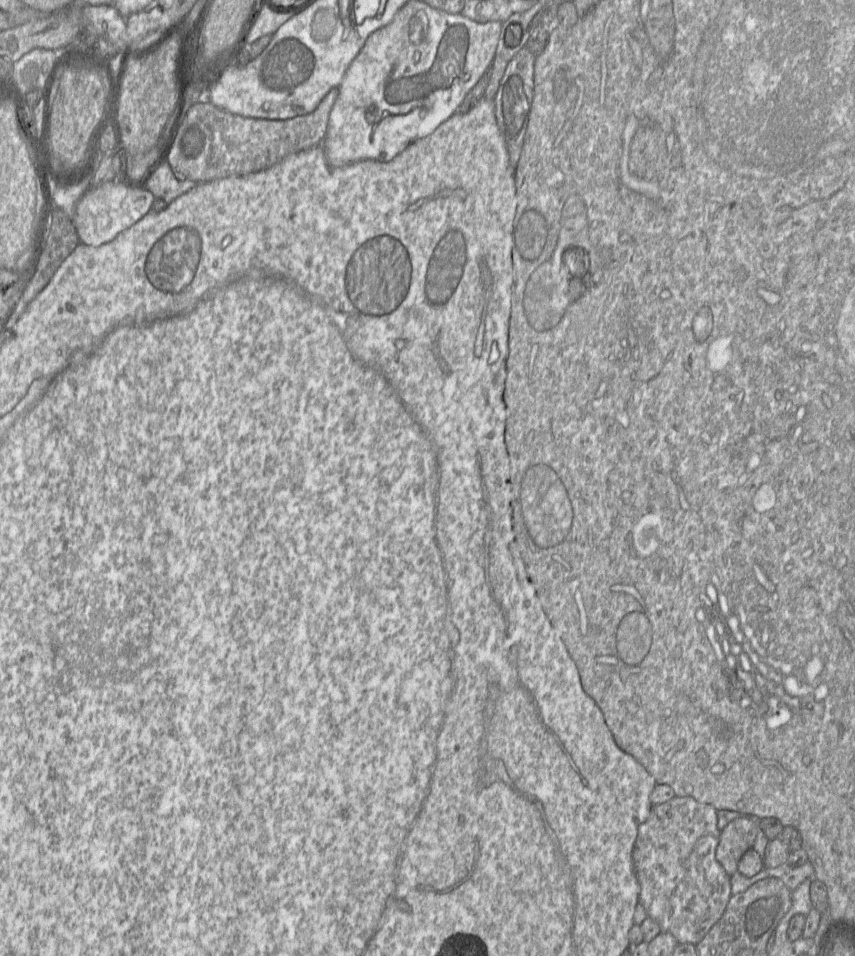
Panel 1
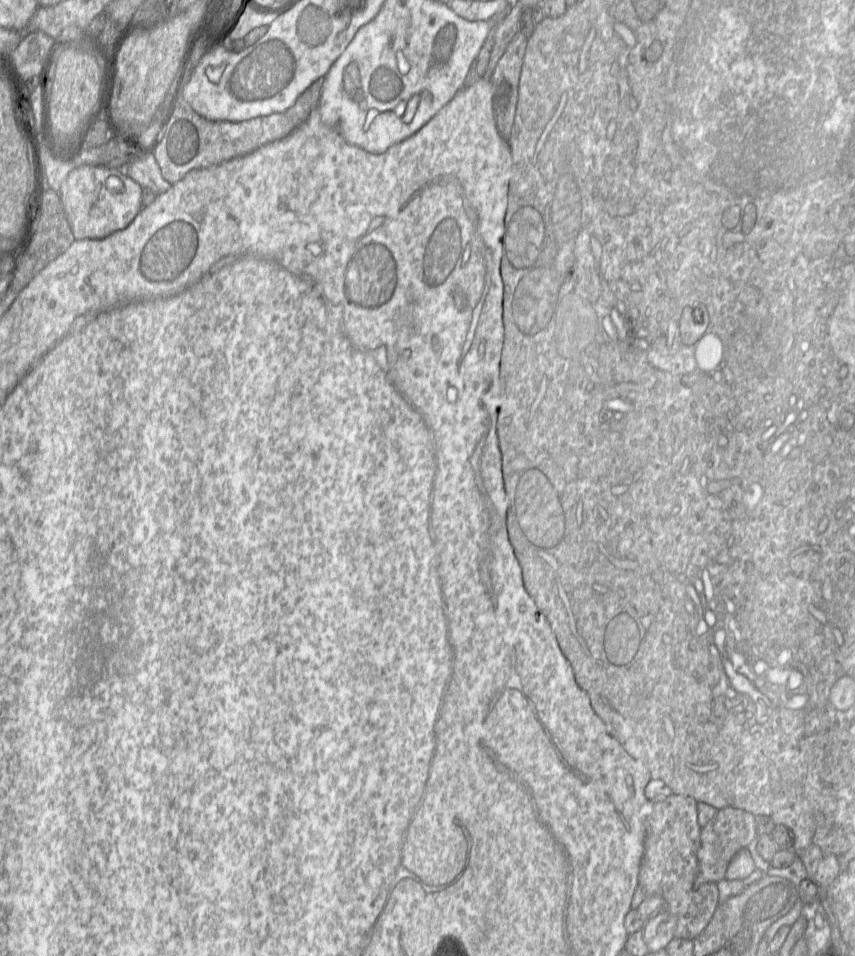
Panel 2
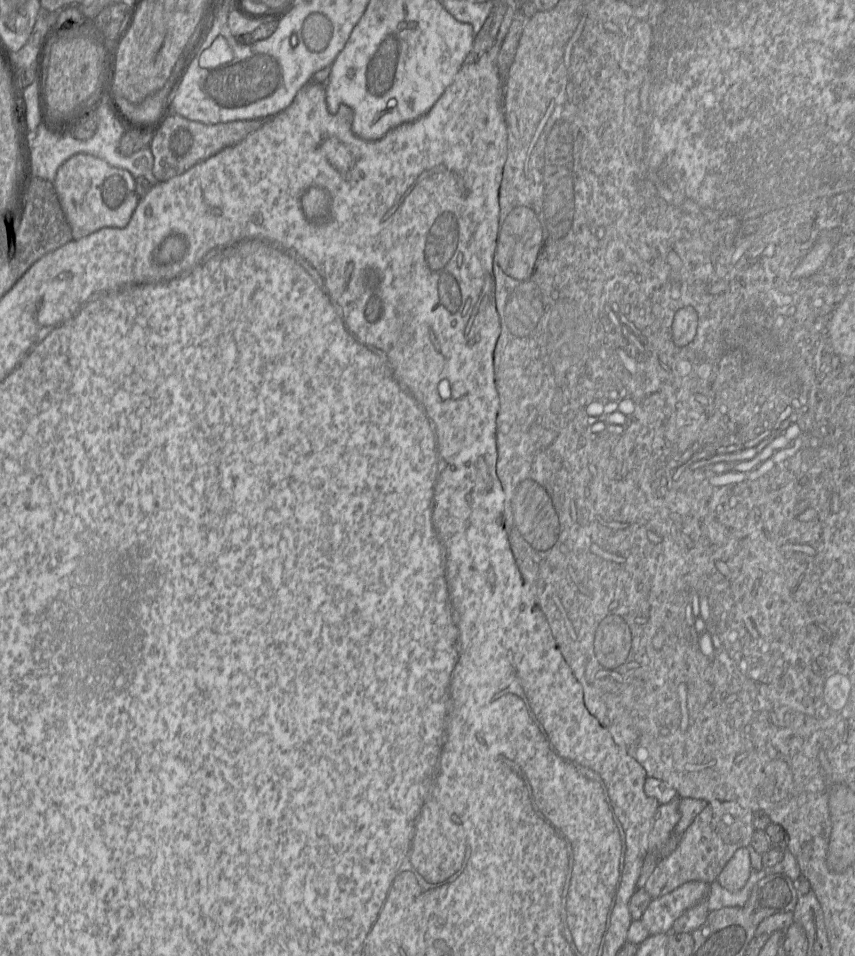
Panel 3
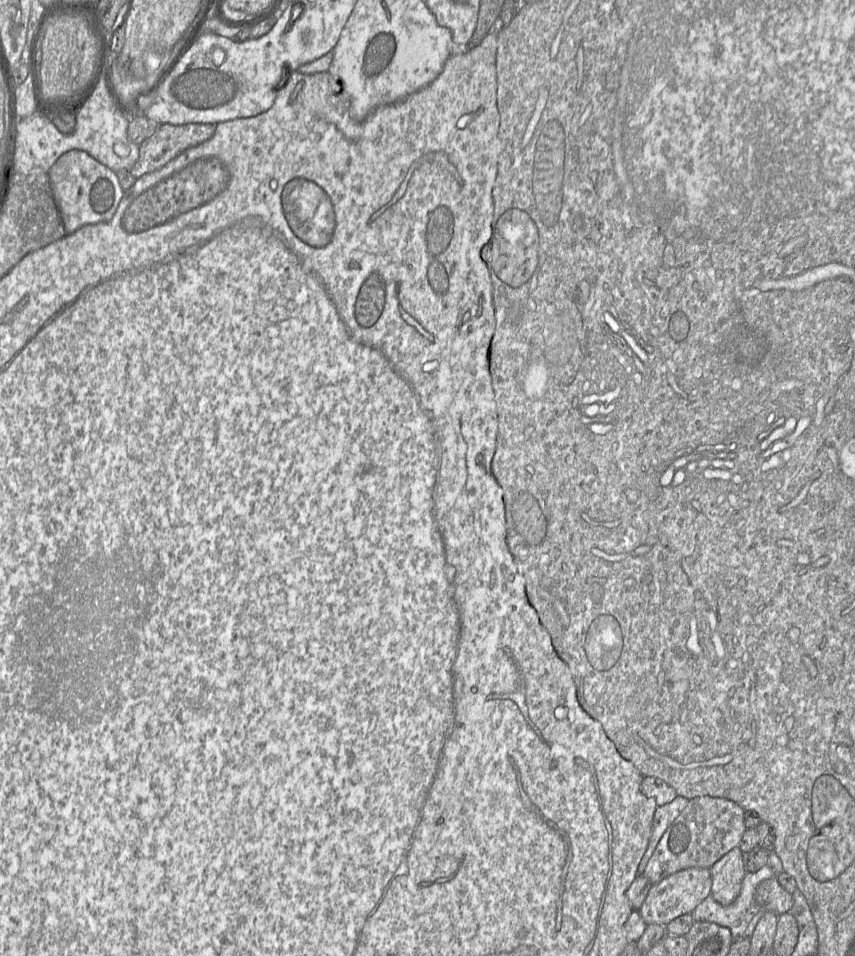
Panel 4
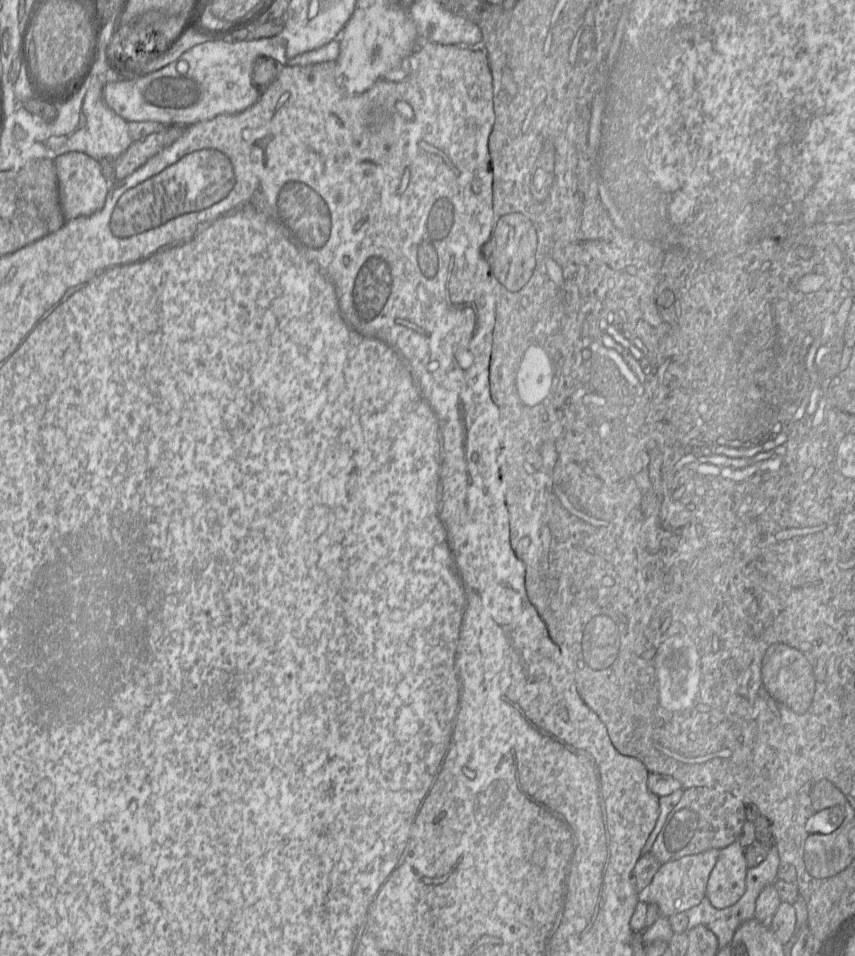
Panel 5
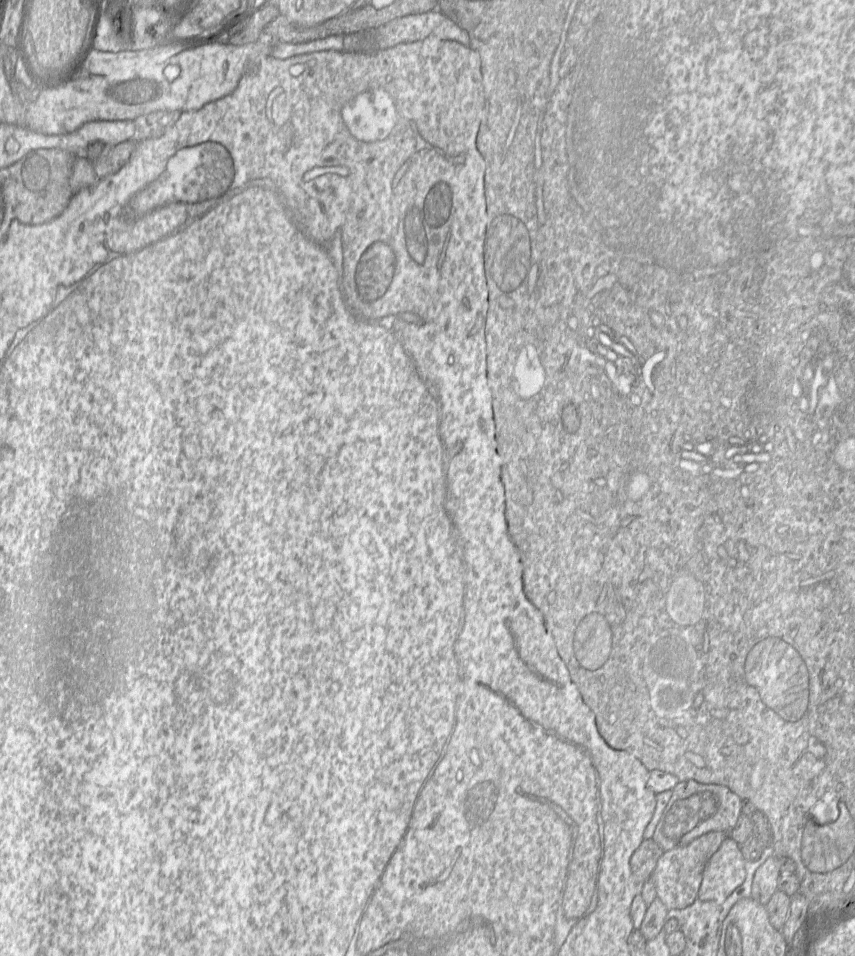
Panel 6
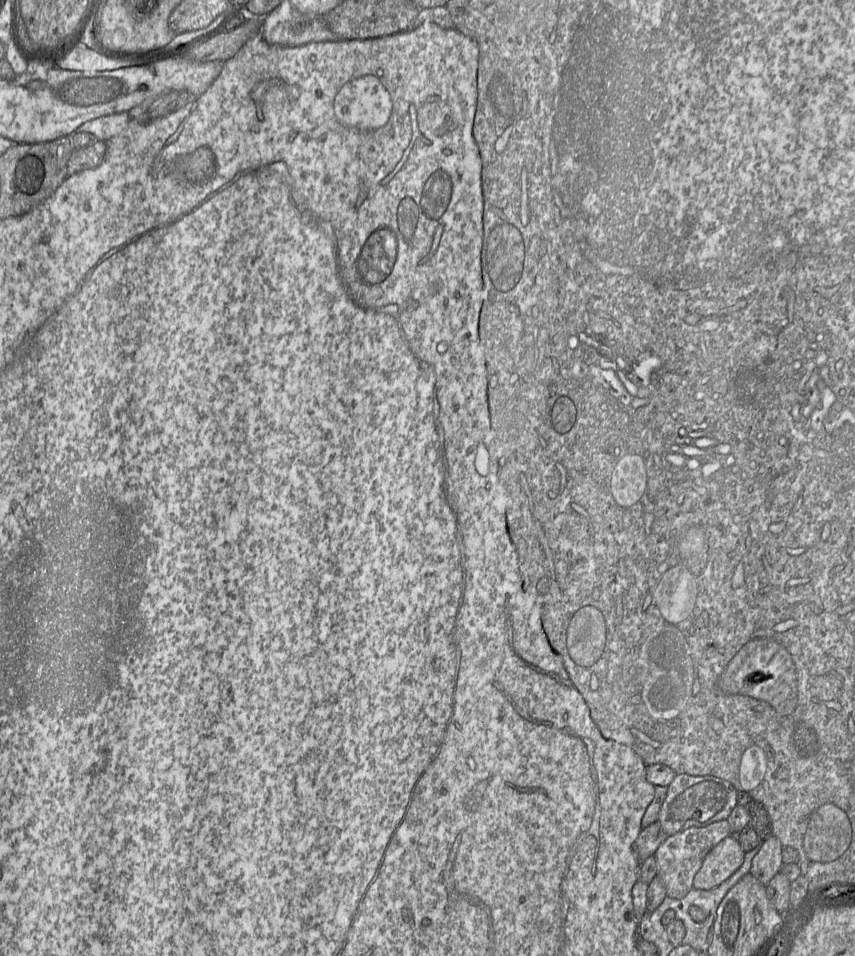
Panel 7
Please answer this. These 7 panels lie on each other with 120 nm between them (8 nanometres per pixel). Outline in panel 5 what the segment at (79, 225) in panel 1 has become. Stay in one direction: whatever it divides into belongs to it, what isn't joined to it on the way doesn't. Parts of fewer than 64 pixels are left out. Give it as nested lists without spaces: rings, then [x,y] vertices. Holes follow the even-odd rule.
[[[70,151],[54,159],[54,164],[65,223],[80,216],[92,215],[103,208],[111,184],[105,178],[97,160],[83,152]]]

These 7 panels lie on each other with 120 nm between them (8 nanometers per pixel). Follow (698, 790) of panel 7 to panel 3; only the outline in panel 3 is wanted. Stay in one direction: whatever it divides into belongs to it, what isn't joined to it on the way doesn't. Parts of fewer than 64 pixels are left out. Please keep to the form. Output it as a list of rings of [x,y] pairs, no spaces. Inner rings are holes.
[[[713,800],[682,834],[677,848],[659,859],[644,889],[652,899],[670,893],[689,881],[716,881],[725,865],[741,847],[749,847],[755,828],[753,812],[736,802]]]

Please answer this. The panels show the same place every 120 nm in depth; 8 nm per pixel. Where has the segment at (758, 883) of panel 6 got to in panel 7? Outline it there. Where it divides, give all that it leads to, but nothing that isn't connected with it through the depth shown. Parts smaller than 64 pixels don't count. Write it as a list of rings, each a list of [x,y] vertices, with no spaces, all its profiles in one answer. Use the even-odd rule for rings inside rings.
[[[774,835],[768,836],[752,860],[750,873],[764,886],[767,886],[773,877],[783,867],[783,845]]]

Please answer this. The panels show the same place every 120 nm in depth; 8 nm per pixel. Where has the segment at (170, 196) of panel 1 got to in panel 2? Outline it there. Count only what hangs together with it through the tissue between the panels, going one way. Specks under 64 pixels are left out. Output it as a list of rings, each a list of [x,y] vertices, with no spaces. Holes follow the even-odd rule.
[[[154,153],[137,155],[119,170],[126,173],[140,186],[152,189],[156,194],[164,193],[172,186],[163,178]]]

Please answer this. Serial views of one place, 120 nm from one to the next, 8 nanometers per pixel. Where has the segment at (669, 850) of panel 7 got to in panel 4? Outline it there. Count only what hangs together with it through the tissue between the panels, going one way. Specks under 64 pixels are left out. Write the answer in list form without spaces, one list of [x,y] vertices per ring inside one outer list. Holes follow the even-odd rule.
[[[688,868],[653,884],[639,912],[647,925],[667,926],[677,917],[692,913],[710,894],[712,875],[709,868]]]

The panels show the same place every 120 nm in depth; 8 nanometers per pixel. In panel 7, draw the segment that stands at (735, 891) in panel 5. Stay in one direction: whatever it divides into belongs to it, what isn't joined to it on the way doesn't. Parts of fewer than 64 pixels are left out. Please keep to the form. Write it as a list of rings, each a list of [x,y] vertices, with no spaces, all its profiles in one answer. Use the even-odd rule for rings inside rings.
[[[727,836],[706,855],[694,877],[693,887],[697,890],[718,887],[741,867],[744,856],[739,842]]]

